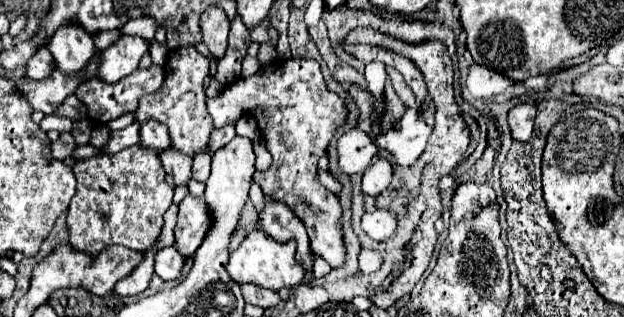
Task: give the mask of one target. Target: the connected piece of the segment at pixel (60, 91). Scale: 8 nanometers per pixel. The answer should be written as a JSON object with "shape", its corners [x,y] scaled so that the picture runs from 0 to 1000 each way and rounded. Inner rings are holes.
{"shape":[[[82,230],[75,256],[50,256],[46,243],[34,243],[27,256],[27,281],[46,319],[46,331],[72,363],[82,363],[85,344],[120,287],[120,256],[107,256],[98,230]]]}

